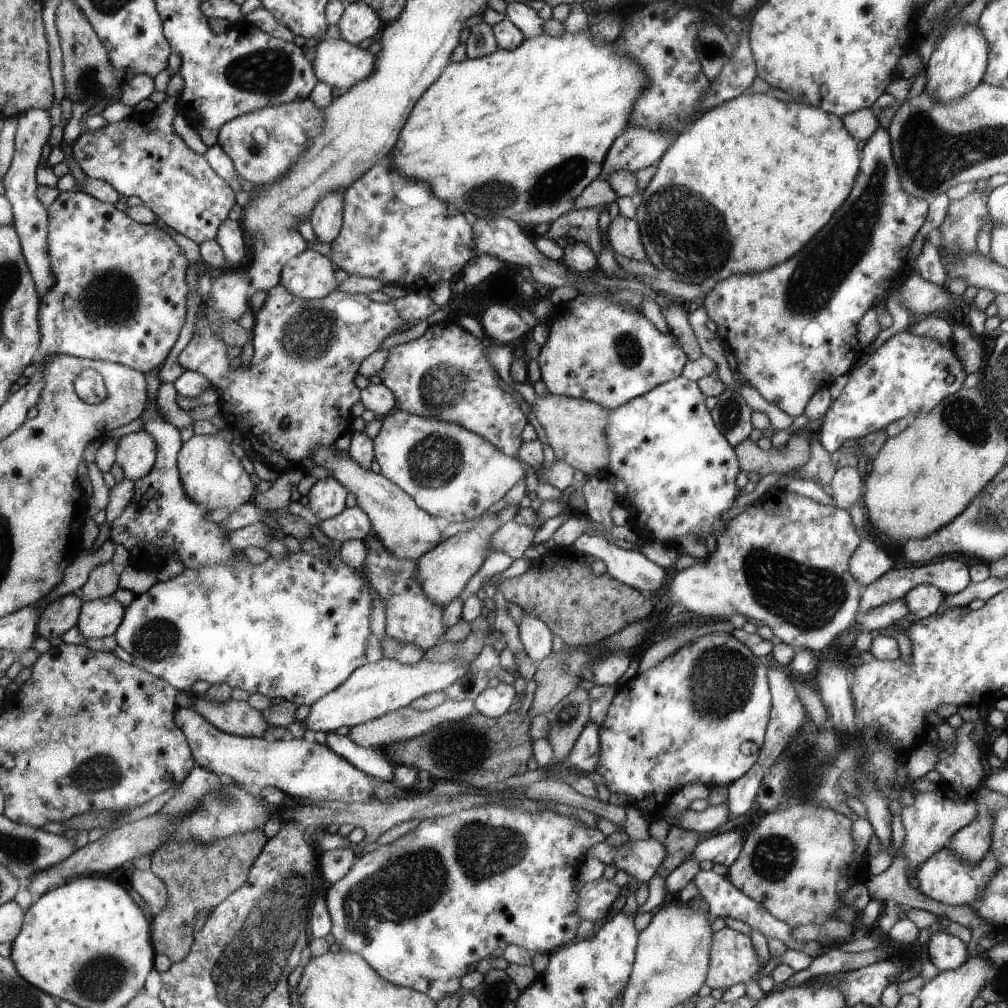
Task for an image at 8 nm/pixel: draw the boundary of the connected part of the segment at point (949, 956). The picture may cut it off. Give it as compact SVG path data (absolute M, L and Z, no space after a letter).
M948 930L933 932L928 940L927 958L940 971L955 969L967 961L971 945L966 945Z

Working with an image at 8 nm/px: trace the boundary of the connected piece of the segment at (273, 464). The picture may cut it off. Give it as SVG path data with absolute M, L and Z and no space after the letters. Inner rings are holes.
M278 284L267 292L264 306L255 314L255 327L252 330L254 352L250 364L230 370L228 346L209 327L203 317L204 307L204 303L201 304L196 332L182 350L178 362L186 370L204 374L212 382L211 386L222 388L224 393L218 403L229 430L236 428L242 431L251 441L254 454L279 474L304 458L309 460L316 449L334 446L342 434L348 433L352 424L350 410L361 395L360 389L354 384L360 362L370 356L386 336L396 333L398 328L406 324L392 303L376 302L364 293L348 294L336 289L321 299L303 299ZM284 418L289 418L288 425L284 425Z

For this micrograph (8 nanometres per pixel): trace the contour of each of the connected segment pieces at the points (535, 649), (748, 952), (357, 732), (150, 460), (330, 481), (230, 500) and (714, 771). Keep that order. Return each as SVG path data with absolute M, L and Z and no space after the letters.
M524 613L520 622L519 637L527 655L535 662L544 660L552 650L552 633L538 617Z
M724 927L713 934L712 960L709 962L708 976L705 984L712 990L714 988L729 988L734 984L743 982L747 986L746 995L759 1001L766 994L754 982L754 976L762 968L758 956L754 951L751 938L736 931L735 928Z
M447 698L442 704L428 709L427 711L419 711L408 705L393 710L370 722L353 726L348 736L358 744L358 746L378 751L382 750L386 745L390 746L392 743L395 744L396 741L403 741L424 734L424 732L438 726L441 722L454 722L465 716L470 716L474 712L475 702L471 700L458 702Z
M141 429L122 437L116 452L116 462L123 466L133 481L145 477L156 464L157 441Z
M332 475L318 479L309 493L310 509L321 522L340 514L348 498L348 489Z
M193 435L181 446L177 465L186 494L208 511L217 508L233 510L254 496L256 486L250 474L242 468L240 458L234 452L230 454L230 444L220 435Z
M714 631L707 635L702 635L694 642L681 646L675 653L668 655L664 660L655 664L652 668L645 670L641 675L636 675L633 679L625 682L617 690L617 696L613 698L609 706L606 718L599 728L600 748L599 765L595 772L600 774L605 780L605 785L610 792L626 794L628 798L633 798L628 804L634 805L645 818L652 816L651 822L662 820L660 810L666 810L670 799L674 796L674 790L680 790L684 785L692 782L702 782L708 787L728 786L743 774L746 774L756 760L758 752L764 742L764 730L768 726L770 718L770 688L768 688L768 678L766 678L766 666L754 656L742 641L738 640L734 633Z

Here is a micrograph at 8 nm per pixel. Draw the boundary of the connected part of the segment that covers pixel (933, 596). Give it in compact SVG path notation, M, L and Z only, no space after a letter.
M920 583L909 590L904 598L910 612L916 615L916 619L925 619L932 616L940 608L945 600L945 593L937 586L930 583Z

